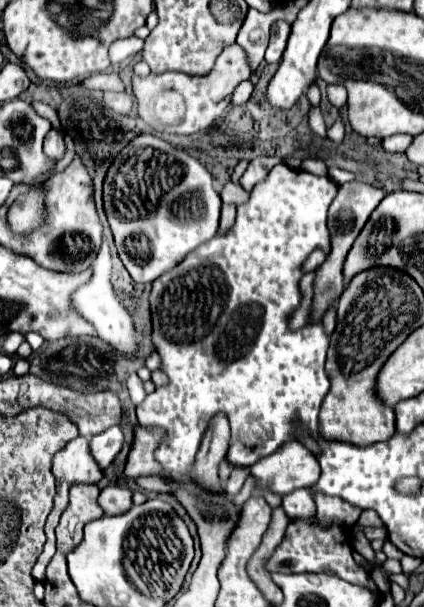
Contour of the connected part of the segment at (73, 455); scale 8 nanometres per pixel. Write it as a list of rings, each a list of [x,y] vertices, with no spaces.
[[[78,436],[78,438],[70,440],[70,444],[68,444],[66,448],[62,448],[60,452],[56,452],[56,456],[52,458],[52,474],[54,474],[54,478],[56,478],[56,498],[54,498],[54,508],[52,508],[52,512],[50,512],[50,516],[48,516],[48,520],[46,520],[46,528],[44,528],[44,530],[46,530],[44,552],[40,554],[38,562],[36,562],[34,568],[32,568],[32,576],[34,576],[34,580],[38,580],[38,582],[44,582],[44,570],[46,570],[50,558],[52,558],[54,552],[56,552],[56,536],[54,536],[54,528],[58,526],[60,514],[62,514],[64,508],[68,506],[68,490],[70,490],[70,486],[76,484],[76,482],[96,484],[96,482],[102,478],[102,470],[100,470],[98,464],[94,462],[92,454],[90,454],[90,450],[88,450],[88,440],[86,440],[84,436]]]

